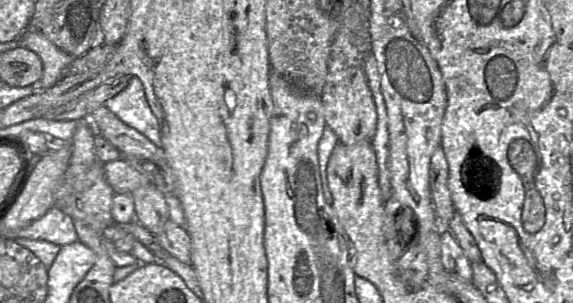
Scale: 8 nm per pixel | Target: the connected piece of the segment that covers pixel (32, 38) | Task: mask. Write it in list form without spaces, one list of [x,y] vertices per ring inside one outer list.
[[[25,29],[20,39],[21,47],[35,52],[42,60],[43,74],[37,83],[37,90],[53,87],[66,75],[66,68],[74,58],[59,49],[43,33],[27,32]]]

